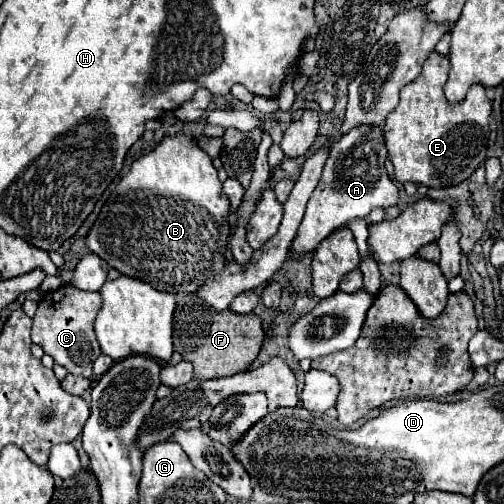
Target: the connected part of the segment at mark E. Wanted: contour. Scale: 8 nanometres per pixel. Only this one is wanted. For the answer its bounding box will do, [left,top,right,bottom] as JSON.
[384,53,492,187]

